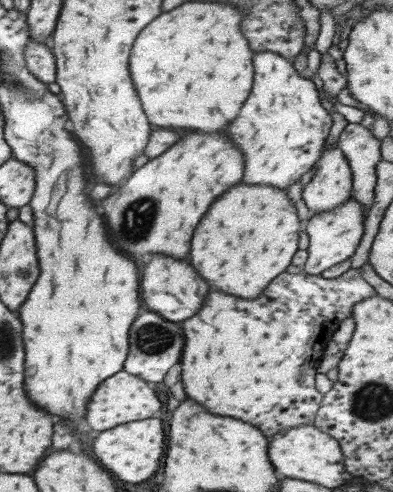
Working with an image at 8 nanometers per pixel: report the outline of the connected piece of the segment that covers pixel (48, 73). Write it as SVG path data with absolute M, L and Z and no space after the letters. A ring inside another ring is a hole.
M28 40L28 43L22 49L22 56L24 56L26 68L30 70L30 74L36 80L47 85L55 82L56 64L54 56L44 43Z

